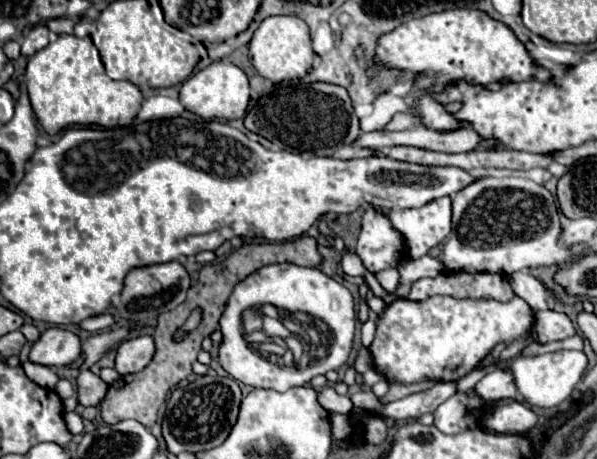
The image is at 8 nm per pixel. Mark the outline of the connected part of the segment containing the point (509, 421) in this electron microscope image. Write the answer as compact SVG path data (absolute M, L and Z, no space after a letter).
M509 402L509 404L501 404L495 406L491 410L491 414L487 416L483 430L485 432L499 432L499 434L507 434L507 432L527 432L529 428L533 428L537 422L537 416L531 408L519 404L519 402Z

